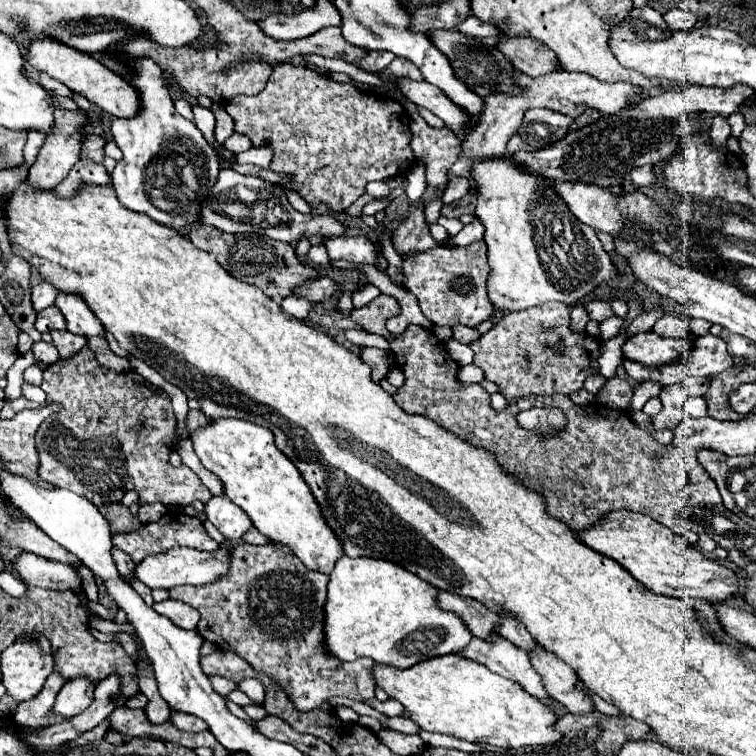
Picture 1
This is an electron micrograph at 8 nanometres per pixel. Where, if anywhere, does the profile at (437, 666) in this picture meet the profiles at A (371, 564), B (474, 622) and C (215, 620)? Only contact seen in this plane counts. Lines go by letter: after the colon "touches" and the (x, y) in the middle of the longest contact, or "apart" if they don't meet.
A: touches (414, 663)
B: apart
C: touches (373, 676)

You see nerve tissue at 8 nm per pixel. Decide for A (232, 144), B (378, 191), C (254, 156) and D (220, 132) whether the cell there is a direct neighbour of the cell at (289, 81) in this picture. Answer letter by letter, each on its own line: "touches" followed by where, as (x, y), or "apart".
A: touches (246, 136)
B: touches (372, 181)
C: touches (270, 152)
D: touches (230, 116)

